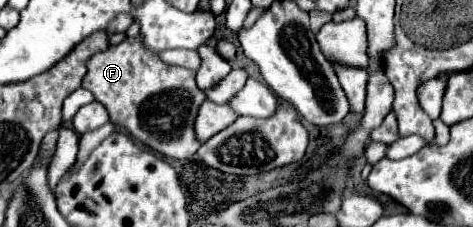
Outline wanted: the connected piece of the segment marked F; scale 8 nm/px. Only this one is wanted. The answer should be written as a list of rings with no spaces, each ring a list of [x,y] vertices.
[[[138,37],[124,39],[92,55],[86,67],[88,73],[82,87],[94,93],[96,101],[108,109],[110,119],[124,127],[132,139],[172,159],[190,159],[198,151],[200,141],[196,139],[194,121],[206,93],[198,89],[194,81],[196,73],[178,65],[166,65],[160,57],[154,59],[154,55],[146,55],[146,51],[142,51],[142,39]]]

